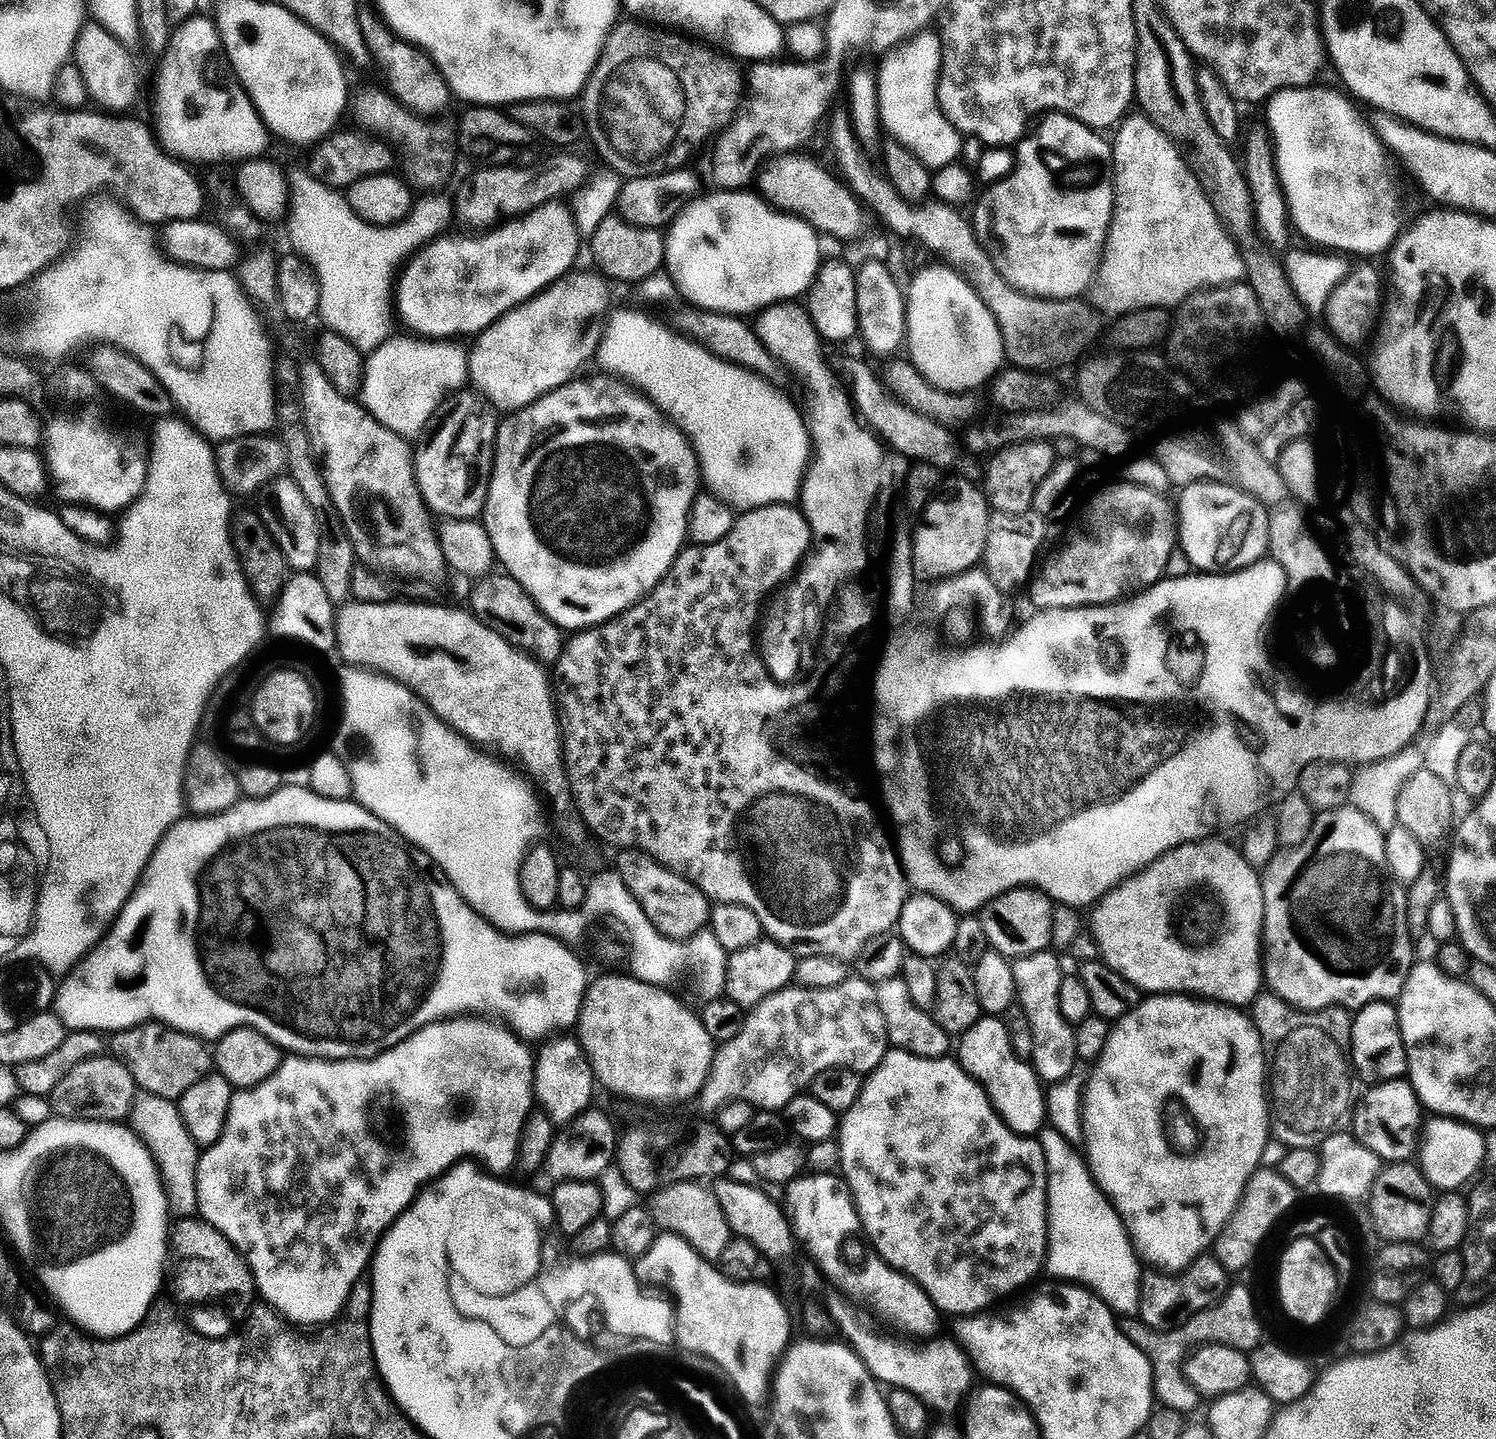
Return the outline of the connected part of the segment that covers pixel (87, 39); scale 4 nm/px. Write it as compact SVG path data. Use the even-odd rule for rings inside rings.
M88 22L81 28L74 49L74 63L82 70L82 78L86 82L86 90L93 105L99 106L108 114L124 114L136 100L136 91L140 88L140 80L136 77L136 64L132 61L129 47L110 30L98 23Z

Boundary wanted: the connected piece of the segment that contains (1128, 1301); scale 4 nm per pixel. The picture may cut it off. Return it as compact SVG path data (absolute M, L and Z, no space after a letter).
M1050 1158L1047 1162L1047 1200L1048 1200L1048 1262L1046 1270L1048 1274L1052 1274L1053 1279L1064 1282L1075 1283L1081 1287L1087 1288L1090 1292L1097 1295L1113 1312L1120 1316L1134 1316L1139 1313L1139 1296L1140 1282L1142 1280L1143 1269L1139 1257L1136 1255L1136 1249L1132 1245L1132 1240L1128 1237L1124 1223L1121 1222L1120 1215L1116 1212L1116 1208L1104 1196L1104 1192L1097 1186L1096 1181L1092 1178L1089 1171L1087 1161L1080 1160L1056 1160Z

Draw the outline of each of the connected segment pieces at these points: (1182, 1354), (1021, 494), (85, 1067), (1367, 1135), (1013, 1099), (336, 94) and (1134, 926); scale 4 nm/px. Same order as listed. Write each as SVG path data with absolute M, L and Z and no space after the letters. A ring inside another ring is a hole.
M1124 1318L1119 1321L1120 1332L1146 1354L1146 1358L1152 1364L1152 1386L1155 1399L1160 1408L1169 1408L1178 1411L1184 1418L1190 1417L1191 1412L1196 1412L1200 1408L1202 1395L1192 1385L1185 1372L1185 1361L1190 1353L1201 1343L1200 1332L1196 1328L1180 1328L1177 1332L1164 1332L1149 1328L1139 1318Z
M1032 438L1027 442L1017 442L1001 448L991 457L993 460L984 472L982 491L988 497L993 513L1018 516L1033 511L1032 503L1039 487L1046 482L1046 478L1056 469L1058 463L1058 455L1056 456L1055 450L1048 444L1051 443Z
M101 1054L86 1059L64 1076L48 1097L49 1113L57 1119L119 1123L131 1115L137 1094L138 1089L130 1072L115 1057Z
M1407 1079L1391 1080L1367 1089L1364 1101L1357 1103L1351 1117L1351 1131L1361 1146L1369 1148L1383 1162L1407 1164L1417 1159L1422 1145L1422 1129L1426 1124L1426 1112L1418 1094Z
M982 1018L974 1026L970 1026L970 1030L959 1037L958 1059L966 1074L970 1074L982 1086L994 1110L1004 1119L1004 1125L1019 1136L1032 1138L1040 1134L1036 1132L1046 1128L1046 1088L1031 1063L1015 1054L1009 1025L1004 1025L1003 1022L1000 1018Z
M265 6L257 12L215 13L216 28L224 43L224 55L240 85L244 87L252 104L260 111L264 124L273 137L281 136L292 144L315 146L337 131L340 119L345 119L350 106L350 88L344 77L341 53L329 44L319 32L300 20L293 12Z
M1220 838L1207 840L1193 840L1190 844L1183 844L1170 849L1166 855L1159 856L1147 868L1143 868L1136 875L1124 880L1116 888L1112 888L1091 909L1092 930L1090 936L1096 940L1100 948L1099 959L1112 968L1121 977L1125 985L1133 984L1141 988L1144 994L1154 996L1191 996L1202 1000L1214 1000L1218 1004L1233 1006L1248 1006L1257 996L1261 995L1265 987L1264 966L1262 963L1262 945L1264 942L1264 886L1262 876L1257 869L1247 862L1241 849L1235 844L1227 844Z

